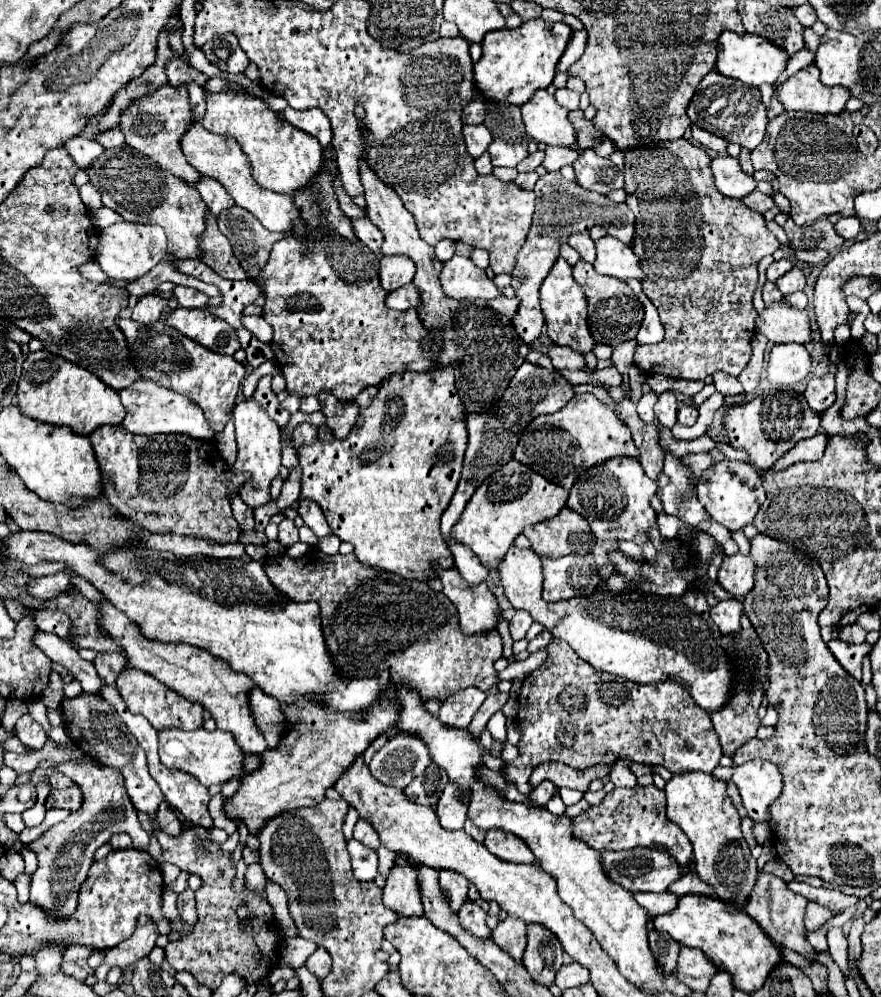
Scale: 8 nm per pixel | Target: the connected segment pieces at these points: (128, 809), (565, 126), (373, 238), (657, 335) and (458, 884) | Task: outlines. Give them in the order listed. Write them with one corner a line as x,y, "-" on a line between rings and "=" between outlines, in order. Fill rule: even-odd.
67,762
57,768
61,774
69,776
83,792
83,806
73,812
67,820
55,824
47,834
37,838
31,844
23,844
23,848
37,854
39,866
31,876
31,896
29,902
37,908
43,908
51,918
67,918
77,910
77,894
81,884
87,878
87,870
93,864
95,850
105,844
113,834
127,832
135,836
133,846
143,850
149,846
151,836
139,826
137,812
123,788
123,776
119,776
117,768
105,768
97,762
87,762
83,766
-
115,812
115,820
113,820
=
537,90
535,96
521,106
527,136
547,146
575,146
575,128
563,110
547,90
=
353,218
353,228
355,236
375,254
381,254
381,244
383,244
383,234
379,228
375,228
367,218
=
629,280
627,282
629,288
637,294
637,298
643,302
645,306
645,320
641,324
641,330
637,334
637,342
641,344
653,344
653,342
661,342
663,340
663,326
659,322
659,314
655,310
655,306
651,304
651,300
643,294
641,284
637,284
637,280
=
439,870
439,886
443,896
447,898
449,906
453,912
459,912
459,908
463,906
463,902
467,902
467,878
455,872
447,872
447,870

